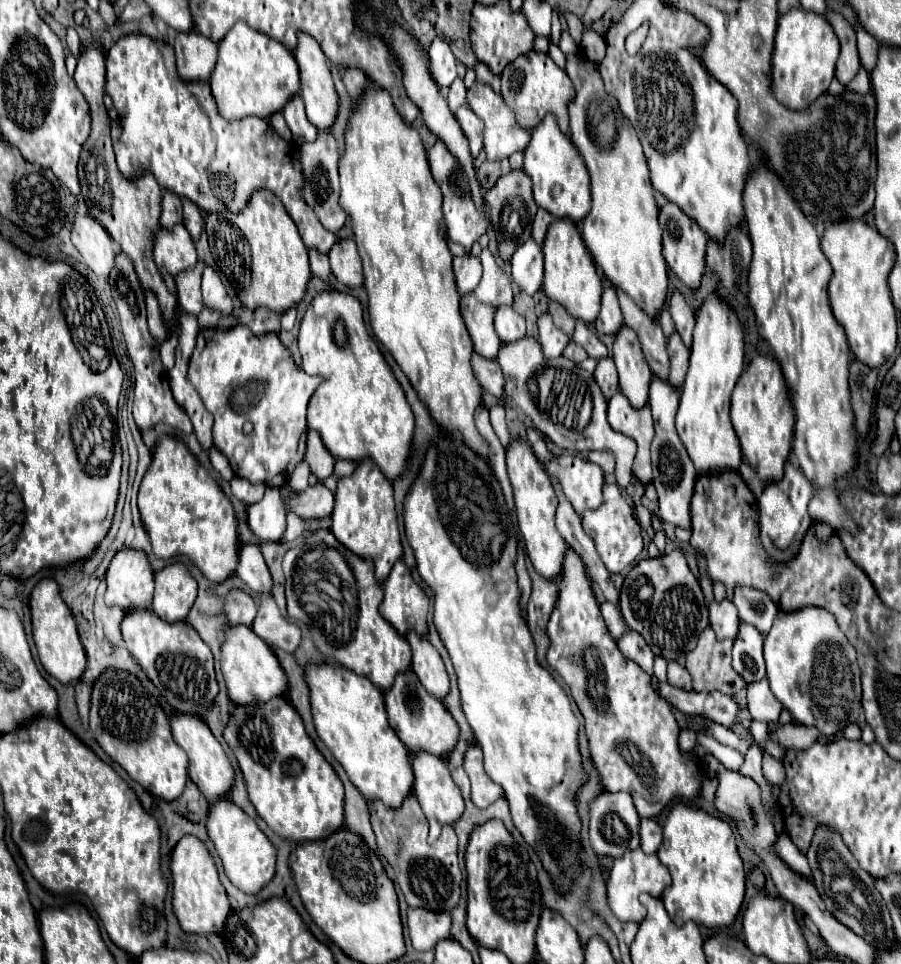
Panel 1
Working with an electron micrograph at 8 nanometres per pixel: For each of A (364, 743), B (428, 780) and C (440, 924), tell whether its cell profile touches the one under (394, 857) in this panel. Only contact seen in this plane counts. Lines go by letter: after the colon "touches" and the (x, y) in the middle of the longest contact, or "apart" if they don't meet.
A: touches (386, 804)
B: touches (427, 820)
C: touches (430, 910)

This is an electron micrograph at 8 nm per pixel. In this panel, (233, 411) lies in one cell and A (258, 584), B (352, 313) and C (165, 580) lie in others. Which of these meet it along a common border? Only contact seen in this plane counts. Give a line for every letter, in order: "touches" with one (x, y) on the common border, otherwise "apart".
A: apart
B: touches (312, 394)
C: apart

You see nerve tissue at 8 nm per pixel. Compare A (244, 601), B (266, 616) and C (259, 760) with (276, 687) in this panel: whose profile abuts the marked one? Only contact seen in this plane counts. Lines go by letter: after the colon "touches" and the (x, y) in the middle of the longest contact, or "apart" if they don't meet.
A: touches (238, 625)
B: touches (261, 638)
C: touches (259, 702)

